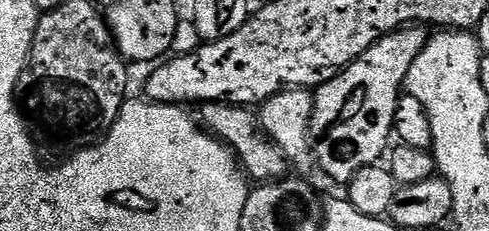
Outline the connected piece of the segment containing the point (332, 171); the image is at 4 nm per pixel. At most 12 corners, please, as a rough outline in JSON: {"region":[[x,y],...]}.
{"region":[[384,35],[314,93],[312,157],[348,183],[391,148],[428,44]]}

